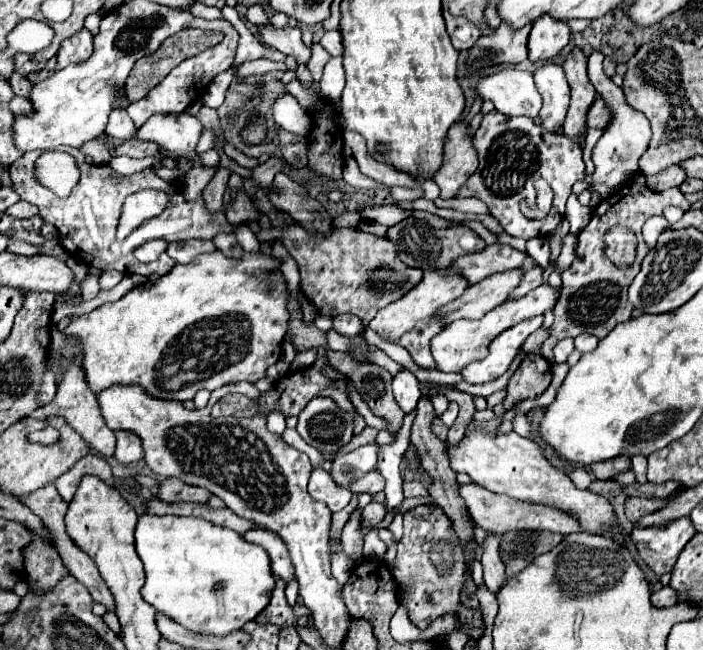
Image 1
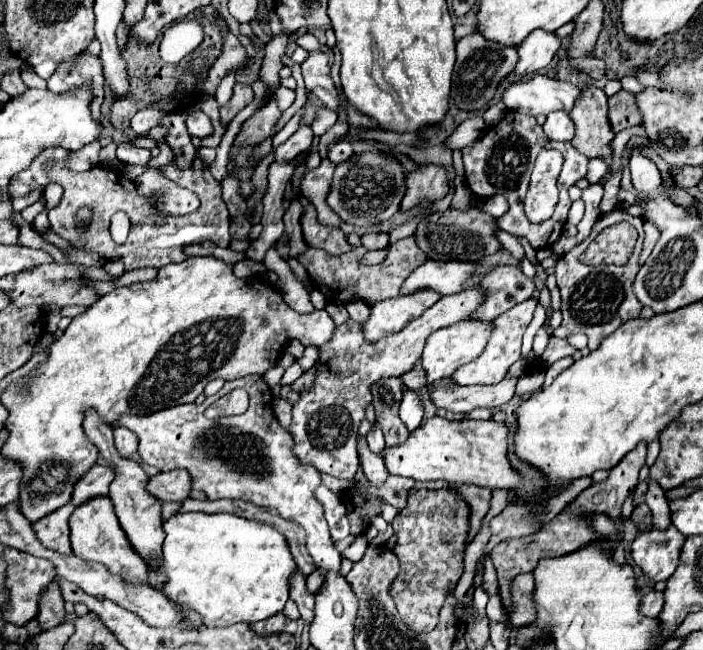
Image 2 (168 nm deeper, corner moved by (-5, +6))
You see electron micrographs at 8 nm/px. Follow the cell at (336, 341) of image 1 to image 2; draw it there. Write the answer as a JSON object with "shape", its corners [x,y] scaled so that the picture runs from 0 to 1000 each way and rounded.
{"shape":[[[270,395],[259,405],[245,405],[245,408],[236,408],[230,414],[225,414],[225,426],[219,432],[211,432],[211,435],[188,435],[182,442],[168,442],[165,448],[154,451],[154,454],[145,454],[131,472],[125,472],[119,482],[108,485],[102,491],[102,497],[97,500],[97,506],[91,509],[91,515],[85,522],[77,525],[77,531],[68,537],[68,549],[54,562],[54,568],[43,577],[43,580],[34,580],[34,583],[26,583],[20,589],[14,589],[9,595],[9,602],[3,605],[3,623],[11,623],[11,645],[6,651],[6,660],[11,663],[11,675],[3,688],[3,700],[11,706],[11,709],[23,709],[28,718],[31,718],[31,740],[28,740],[28,768],[26,768],[26,780],[28,780],[28,789],[43,802],[43,805],[51,805],[54,798],[65,795],[68,789],[80,786],[83,780],[94,777],[100,768],[102,768],[102,755],[105,755],[105,743],[111,743],[111,737],[117,737],[122,731],[122,725],[137,712],[139,706],[139,688],[122,672],[119,660],[117,660],[117,651],[119,651],[119,635],[125,629],[134,629],[142,645],[151,651],[151,654],[162,654],[171,638],[213,638],[213,635],[222,635],[222,632],[230,632],[230,629],[239,629],[239,626],[248,626],[248,623],[259,623],[259,620],[273,620],[279,617],[279,611],[290,602],[293,589],[307,583],[307,580],[316,580],[321,586],[330,586],[330,583],[339,583],[339,580],[350,580],[350,577],[376,577],[378,568],[390,565],[393,555],[398,552],[401,540],[404,540],[404,531],[413,525],[413,522],[424,522],[432,534],[455,534],[458,528],[464,528],[472,515],[475,515],[475,494],[469,491],[469,485],[458,477],[448,477],[444,482],[427,485],[421,478],[415,478],[401,454],[395,451],[393,442],[384,442],[378,438],[370,426],[350,426],[350,429],[339,429],[333,420],[330,420],[330,408],[324,405],[316,405],[304,395]]]}

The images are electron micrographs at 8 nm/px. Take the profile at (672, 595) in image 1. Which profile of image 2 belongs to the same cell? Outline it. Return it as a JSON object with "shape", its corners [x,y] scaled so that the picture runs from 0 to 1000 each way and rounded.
{"shape":[[[922,912],[922,915],[913,918],[908,940],[910,940],[910,946],[930,952],[942,940],[942,931],[945,931],[945,915],[942,912]]]}

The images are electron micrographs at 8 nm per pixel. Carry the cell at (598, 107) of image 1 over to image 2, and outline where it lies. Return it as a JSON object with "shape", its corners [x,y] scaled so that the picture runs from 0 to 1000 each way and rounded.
{"shape":[[[882,140],[873,149],[865,149],[865,180],[871,189],[871,198],[879,205],[885,198],[913,192],[913,177],[905,162],[905,149],[893,140]]]}

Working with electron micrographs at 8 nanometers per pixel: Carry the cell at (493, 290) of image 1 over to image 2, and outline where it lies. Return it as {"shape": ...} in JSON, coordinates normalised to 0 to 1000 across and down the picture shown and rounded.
{"shape":[[[677,442],[634,454],[612,475],[606,475],[595,491],[583,494],[569,512],[552,515],[538,528],[521,528],[515,500],[501,491],[481,500],[472,522],[452,537],[452,555],[447,558],[450,586],[444,598],[427,602],[427,614],[415,623],[415,654],[410,666],[418,675],[415,697],[427,706],[427,712],[481,737],[501,737],[512,715],[506,675],[509,654],[518,645],[518,629],[529,617],[526,595],[535,586],[572,580],[580,574],[597,552],[609,515],[666,491],[666,485],[671,485],[674,475],[686,469],[686,460],[688,451]]]}

